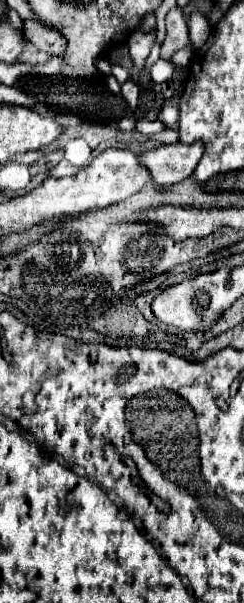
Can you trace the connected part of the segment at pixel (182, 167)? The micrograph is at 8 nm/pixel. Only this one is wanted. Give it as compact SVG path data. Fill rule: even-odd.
M201 143L159 145L151 151L139 153L139 163L149 169L149 175L157 185L173 185L193 173L201 153Z

